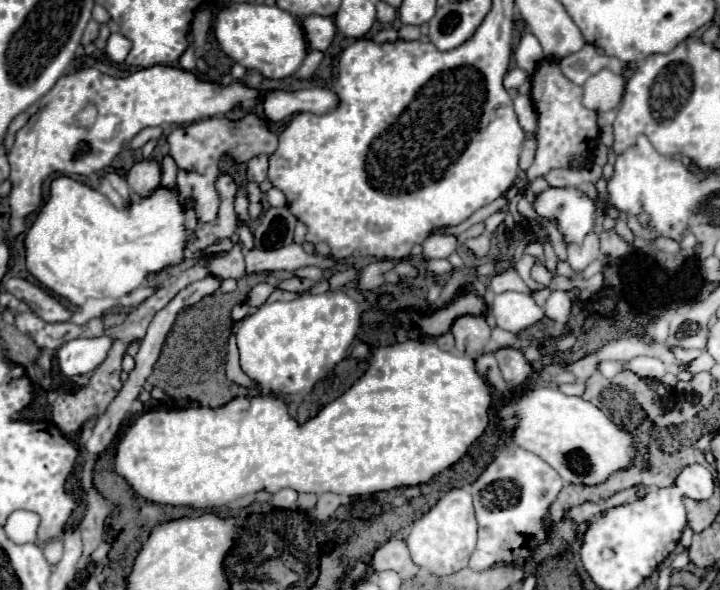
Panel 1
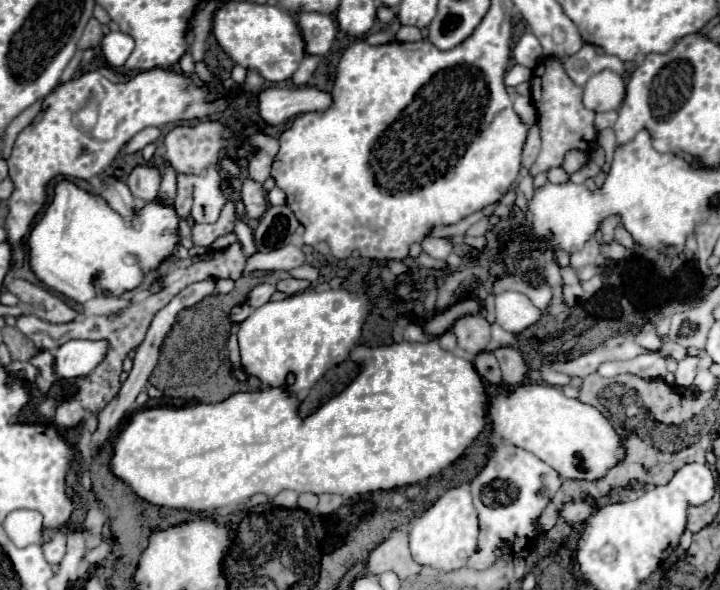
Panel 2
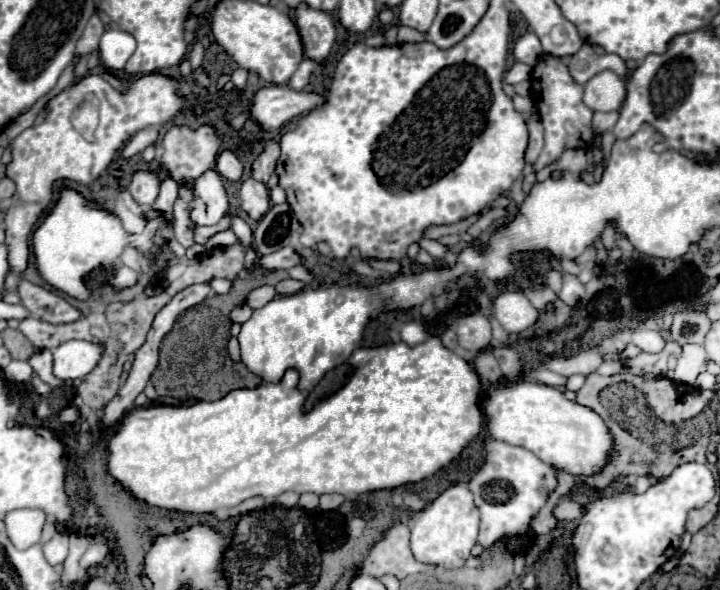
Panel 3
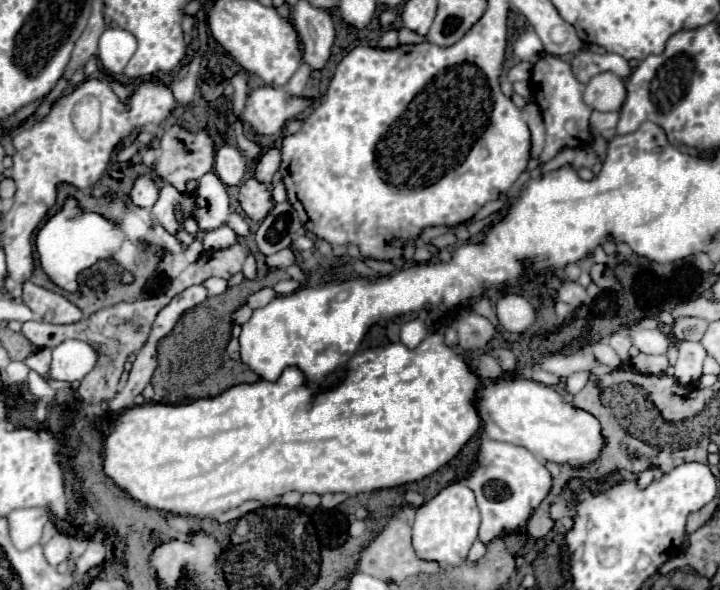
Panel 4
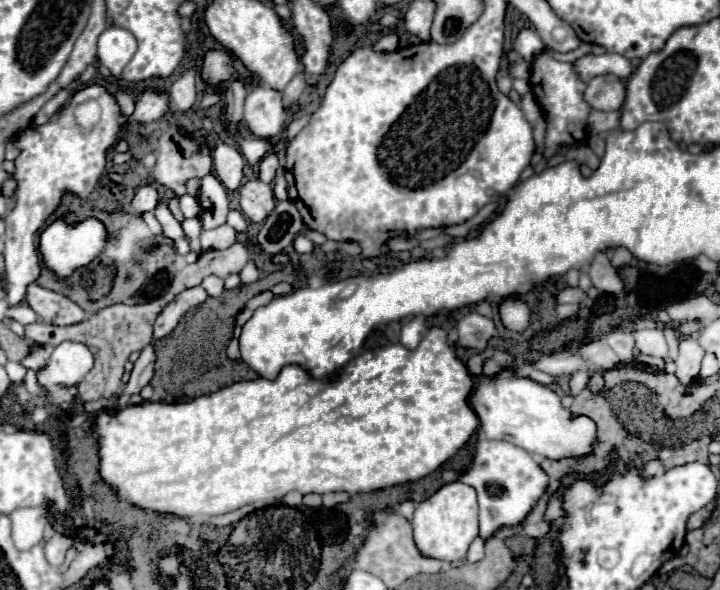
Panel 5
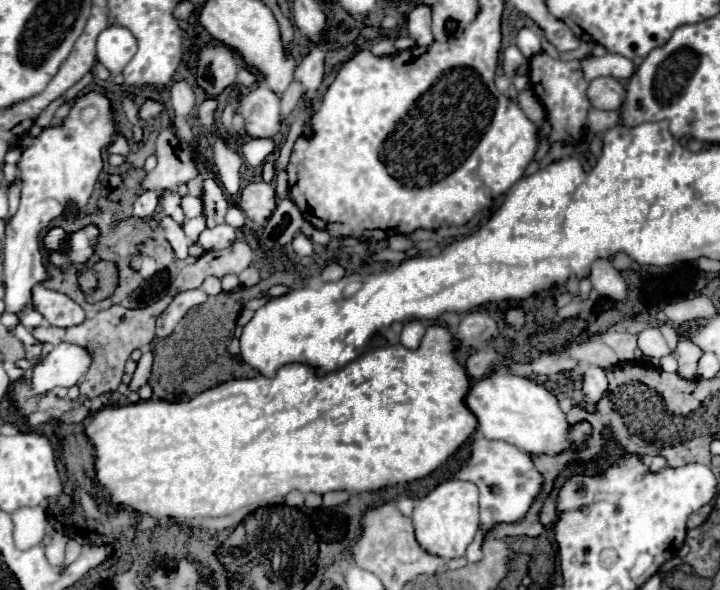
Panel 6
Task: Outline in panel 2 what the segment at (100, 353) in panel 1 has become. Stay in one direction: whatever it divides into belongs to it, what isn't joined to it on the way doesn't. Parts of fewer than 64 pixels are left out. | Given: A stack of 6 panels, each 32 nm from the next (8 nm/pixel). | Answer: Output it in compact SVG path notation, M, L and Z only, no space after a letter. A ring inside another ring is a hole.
M70 340L54 350L56 376L58 378L78 378L88 376L100 360L104 360L108 350L108 340Z

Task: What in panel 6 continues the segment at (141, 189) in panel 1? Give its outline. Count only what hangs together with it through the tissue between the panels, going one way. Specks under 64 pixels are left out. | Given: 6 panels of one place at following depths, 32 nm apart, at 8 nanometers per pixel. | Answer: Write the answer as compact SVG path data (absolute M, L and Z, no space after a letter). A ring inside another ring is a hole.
M146 190L146 192L138 194L134 200L134 216L138 216L138 218L146 218L146 216L154 214L156 208L158 208L158 192L156 190Z

